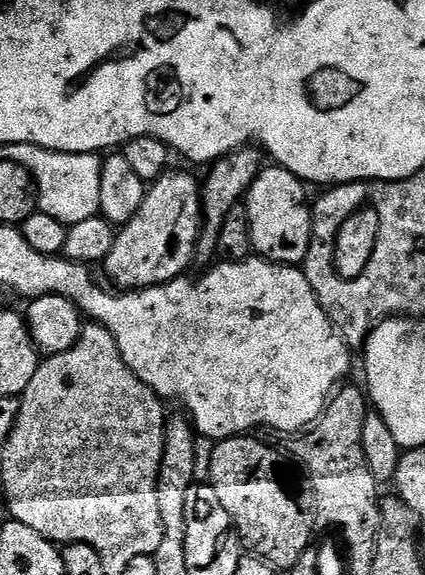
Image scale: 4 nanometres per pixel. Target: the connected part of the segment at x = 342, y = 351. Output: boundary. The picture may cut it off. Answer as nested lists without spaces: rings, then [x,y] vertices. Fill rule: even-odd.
[[[253,256],[243,262],[221,261],[197,282],[181,276],[161,286],[127,292],[99,286],[92,273],[89,267],[74,262],[72,276],[80,278],[88,290],[75,298],[73,304],[81,315],[89,314],[95,325],[108,329],[118,344],[118,352],[122,352],[122,360],[126,360],[142,384],[149,386],[161,400],[173,398],[188,409],[187,417],[197,435],[205,439],[244,436],[256,432],[259,426],[295,435],[319,419],[334,391],[352,370],[353,351],[332,327],[303,269]]]

